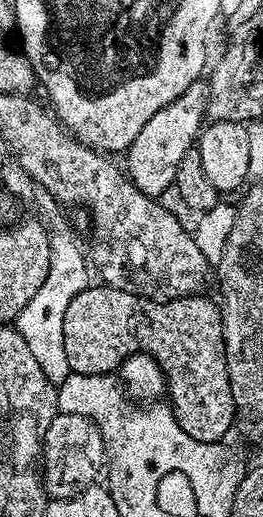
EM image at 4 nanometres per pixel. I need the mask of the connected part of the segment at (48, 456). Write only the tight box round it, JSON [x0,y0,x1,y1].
[41,412,104,499]

